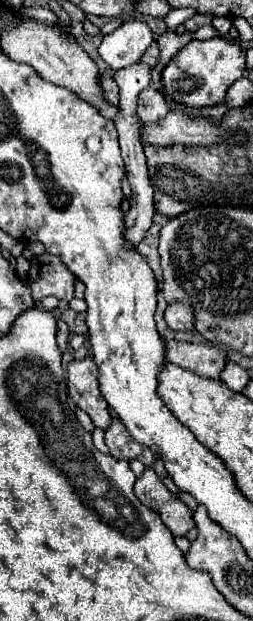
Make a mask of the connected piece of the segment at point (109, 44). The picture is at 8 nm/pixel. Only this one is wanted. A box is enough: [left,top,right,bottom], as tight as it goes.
[99,20,151,70]

